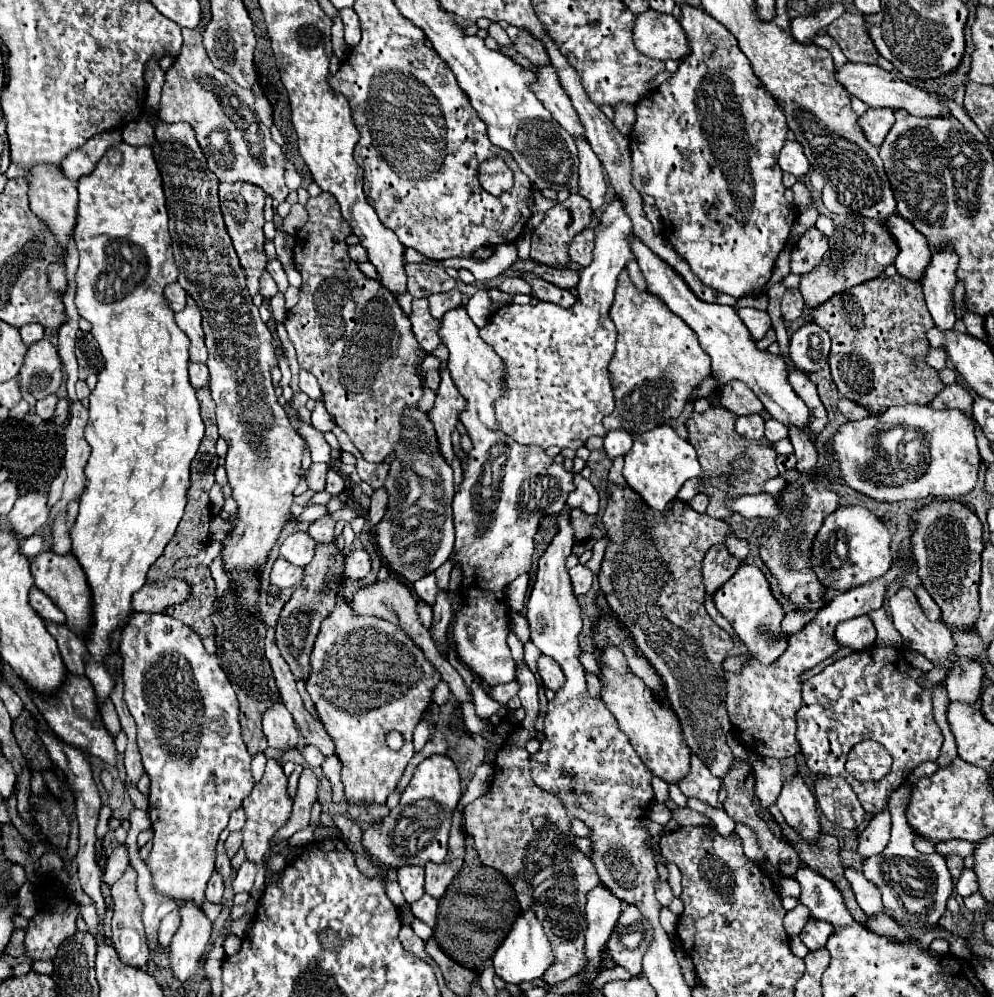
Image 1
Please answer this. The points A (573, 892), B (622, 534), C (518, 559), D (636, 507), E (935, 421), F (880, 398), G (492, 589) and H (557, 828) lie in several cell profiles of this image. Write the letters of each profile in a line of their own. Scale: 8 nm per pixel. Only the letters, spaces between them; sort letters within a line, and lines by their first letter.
A H
B D
C G
E
F

